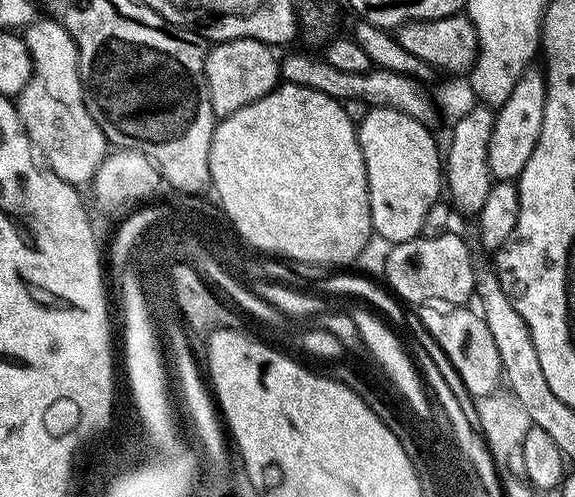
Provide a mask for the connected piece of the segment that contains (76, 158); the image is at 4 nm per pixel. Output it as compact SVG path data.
M50 18L32 20L22 37L33 62L29 82L17 97L23 128L45 164L47 159L46 167L57 178L76 186L90 185L108 156L109 145L101 126L93 122L93 114L85 106L77 46L69 30Z

